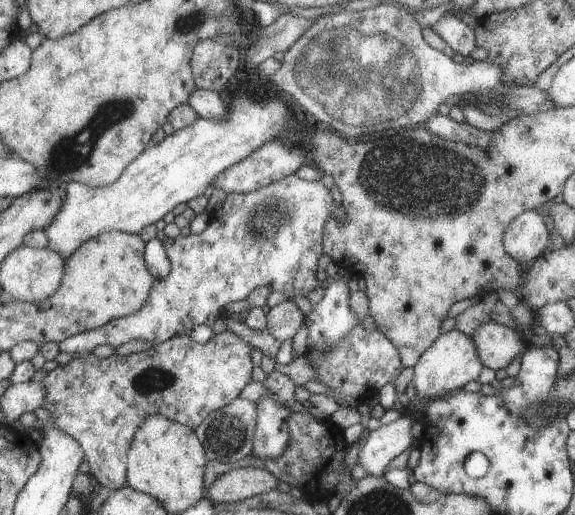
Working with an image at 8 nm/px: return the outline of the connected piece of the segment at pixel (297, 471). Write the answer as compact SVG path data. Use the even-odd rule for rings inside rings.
M306 411L292 412L288 417L290 425L290 440L286 449L276 459L256 457L251 453L234 463L218 463L208 461L202 474L202 491L207 492L208 486L232 469L260 468L268 470L278 480L284 481L290 487L297 487L303 495L310 495L312 499L329 498L334 494L340 494L341 499L348 489L332 489L328 485L328 469L336 465L336 469L344 469L344 457L348 457L348 441L344 440L344 429L332 424L329 420L317 420Z

